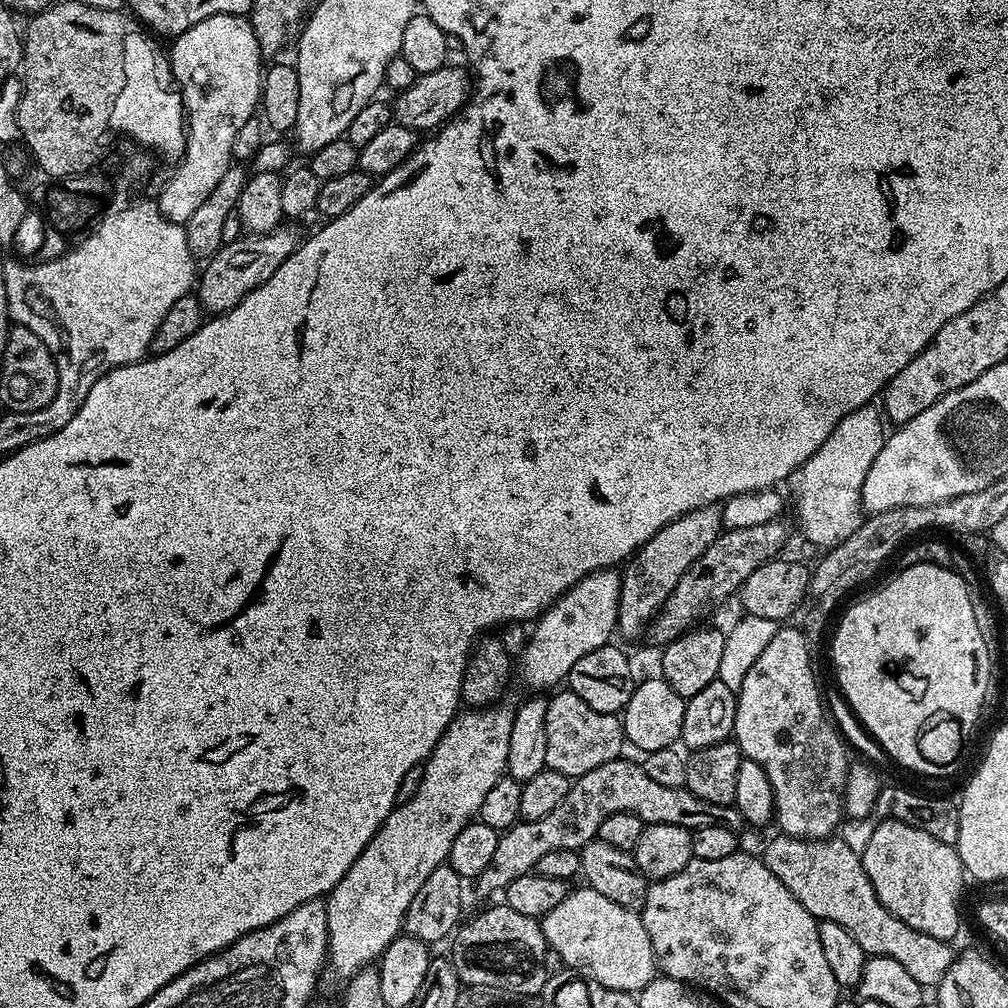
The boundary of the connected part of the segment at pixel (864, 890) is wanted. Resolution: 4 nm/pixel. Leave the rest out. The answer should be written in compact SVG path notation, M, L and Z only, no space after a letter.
M783 834L777 837L777 840L770 841L762 851L763 862L770 874L774 874L774 878L778 878L778 882L782 882L782 886L786 886L786 890L790 890L790 894L794 894L794 898L798 898L802 906L806 906L811 916L815 916L817 921L838 922L838 926L847 930L850 938L854 938L854 942L858 942L858 946L862 946L868 956L889 956L894 958L894 962L902 962L902 967L914 977L914 982L918 982L925 990L935 989L939 985L946 970L950 970L950 966L956 961L957 949L952 949L953 945L949 941L939 940L906 926L886 910L866 874L861 853L857 849L855 852L846 841L836 840L837 838L800 840L797 836Z

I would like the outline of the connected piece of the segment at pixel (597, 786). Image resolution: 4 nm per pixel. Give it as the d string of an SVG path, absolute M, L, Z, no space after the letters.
M627 758L602 762L602 766L594 766L586 774L575 777L571 781L566 798L546 814L546 818L537 820L520 820L507 830L500 832L500 841L490 858L486 870L476 877L474 887L482 895L491 892L503 893L514 878L522 878L522 874L535 869L538 858L543 858L550 850L577 850L585 848L591 840L598 837L598 826L610 818L610 814L634 814L645 824L665 824L666 826L682 826L689 830L705 828L721 824L734 833L745 827L740 811L727 804L711 804L694 795L689 788L662 786L653 782L646 774L643 763Z

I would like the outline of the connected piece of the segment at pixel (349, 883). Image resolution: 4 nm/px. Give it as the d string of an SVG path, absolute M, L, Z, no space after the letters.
M489 706L487 708L468 708L457 711L456 716L446 726L440 741L424 761L422 782L418 786L418 794L410 798L410 802L397 804L386 822L374 834L374 838L366 846L359 858L350 866L350 870L338 882L333 892L326 897L328 906L328 959L327 963L338 975L350 978L361 968L379 961L380 955L401 935L406 918L406 910L410 910L410 902L414 902L414 894L422 890L422 882L438 870L440 864L447 861L450 846L454 846L454 838L462 834L467 824L479 817L482 801L508 770L510 754L510 726L514 722L514 711L511 707Z

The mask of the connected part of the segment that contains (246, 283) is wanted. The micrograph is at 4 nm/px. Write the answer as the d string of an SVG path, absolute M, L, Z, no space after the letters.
M287 226L267 232L265 236L244 234L239 239L224 244L212 253L205 263L209 264L205 268L203 265L199 273L198 295L201 304L212 314L229 312L235 304L242 302L242 298L262 286L262 282L266 282L266 278L270 278L270 274L274 274L274 270L278 270L278 266L282 266L282 262L286 262L286 258L290 258L297 247L296 232Z

